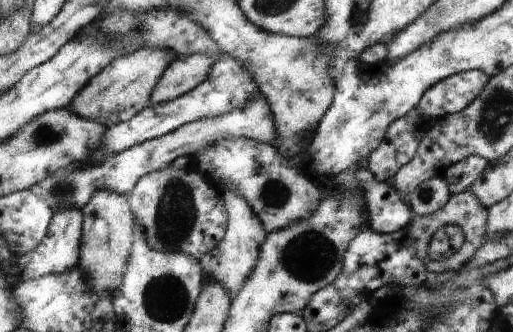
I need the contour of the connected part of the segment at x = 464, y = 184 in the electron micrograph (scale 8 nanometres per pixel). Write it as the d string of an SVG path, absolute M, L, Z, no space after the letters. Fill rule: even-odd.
M470 155L468 159L453 164L445 173L451 194L470 191L477 179L484 174L490 162L478 155Z

